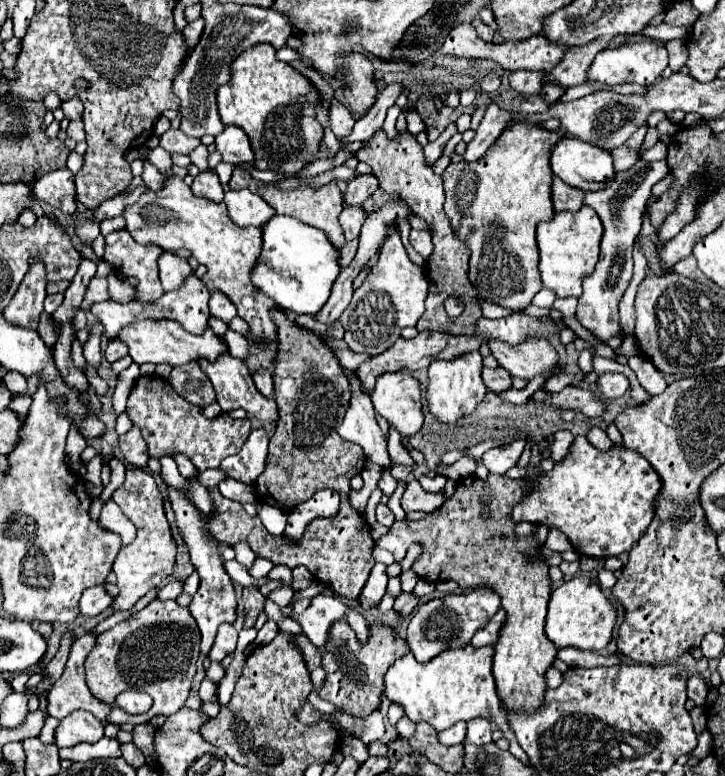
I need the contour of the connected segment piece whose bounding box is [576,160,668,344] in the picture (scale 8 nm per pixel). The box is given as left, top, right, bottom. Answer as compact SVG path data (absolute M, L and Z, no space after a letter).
M638 160L626 172L618 172L604 190L588 192L584 196L584 204L594 208L596 214L600 216L602 226L604 226L604 236L602 236L602 244L600 244L600 260L596 264L596 270L584 280L584 294L580 296L576 318L602 344L606 344L610 338L618 336L622 330L620 322L618 322L618 302L624 296L624 292L632 280L632 268L634 268L632 246L634 246L636 236L640 234L650 190L666 174L668 174L668 166L664 160L660 160L660 162Z

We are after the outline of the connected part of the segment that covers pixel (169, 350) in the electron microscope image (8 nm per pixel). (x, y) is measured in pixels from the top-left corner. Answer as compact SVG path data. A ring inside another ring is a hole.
M144 320L144 322L136 322L132 326L126 326L118 334L118 338L128 344L130 356L132 356L132 360L136 364L144 364L144 362L160 364L160 362L166 362L170 366L180 366L180 364L190 364L190 362L200 362L200 360L216 362L222 354L228 352L228 344L224 342L224 338L214 334L210 326L202 334L196 336L196 334L186 332L174 320L158 320L158 322Z

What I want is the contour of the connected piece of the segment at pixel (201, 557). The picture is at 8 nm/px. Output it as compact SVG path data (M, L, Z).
M168 486L168 496L172 500L172 508L176 512L176 520L178 520L178 528L184 536L184 542L186 546L190 548L190 560L196 568L196 572L200 574L200 588L198 592L192 596L192 602L190 602L190 612L194 616L194 620L198 622L198 628L202 632L202 644L200 644L200 654L206 658L208 652L212 650L212 644L214 644L214 638L216 638L216 630L220 624L234 624L236 620L236 594L234 594L234 586L232 586L232 580L230 576L226 574L224 566L222 566L222 558L218 554L218 542L210 538L208 530L206 530L206 524L202 522L202 518L198 516L198 510L196 506L176 488L170 488Z

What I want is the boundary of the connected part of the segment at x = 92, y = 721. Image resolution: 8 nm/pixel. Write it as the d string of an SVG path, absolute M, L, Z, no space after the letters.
M74 710L72 714L60 720L54 740L58 746L74 746L78 742L98 742L102 736L104 728L90 712Z

